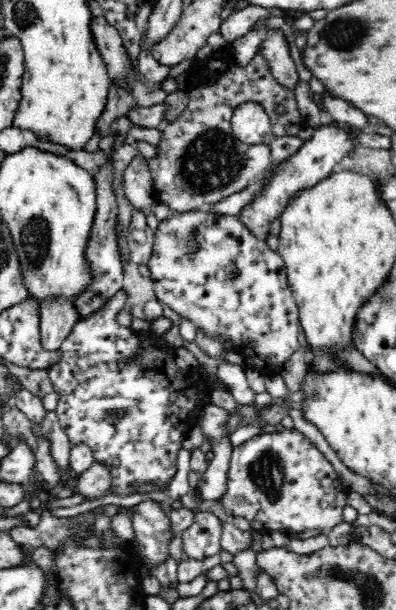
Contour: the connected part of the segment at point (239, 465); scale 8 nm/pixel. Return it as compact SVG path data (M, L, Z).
M283 429L263 432L252 436L232 450L227 471L228 483L221 504L227 515L245 517L251 522L251 530L268 533L271 530L304 531L320 528L324 533L343 523L342 512L345 508L345 496L348 488L341 485L337 472L329 460L298 429Z

